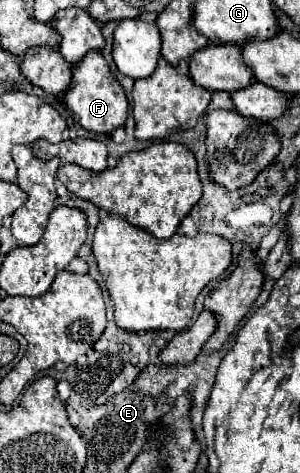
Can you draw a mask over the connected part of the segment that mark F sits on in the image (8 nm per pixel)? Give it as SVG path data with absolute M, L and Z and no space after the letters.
M89 51L77 65L71 67L71 71L73 77L65 93L65 105L69 107L77 123L81 123L81 127L87 131L97 131L97 133L111 133L113 129L121 127L127 119L129 101L125 97L123 87L113 77L103 55L99 51Z

